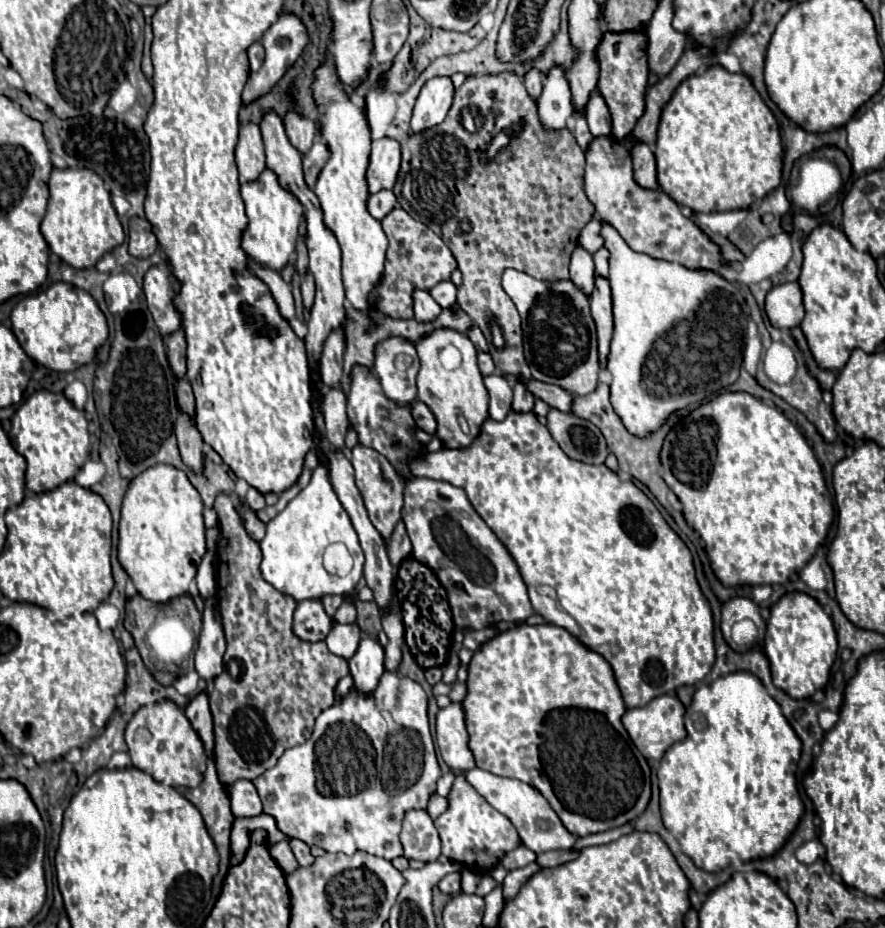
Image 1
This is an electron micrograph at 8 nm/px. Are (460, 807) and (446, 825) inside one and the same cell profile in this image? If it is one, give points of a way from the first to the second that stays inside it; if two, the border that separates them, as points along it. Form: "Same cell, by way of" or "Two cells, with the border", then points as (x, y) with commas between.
Same cell, by way of (449, 825)

